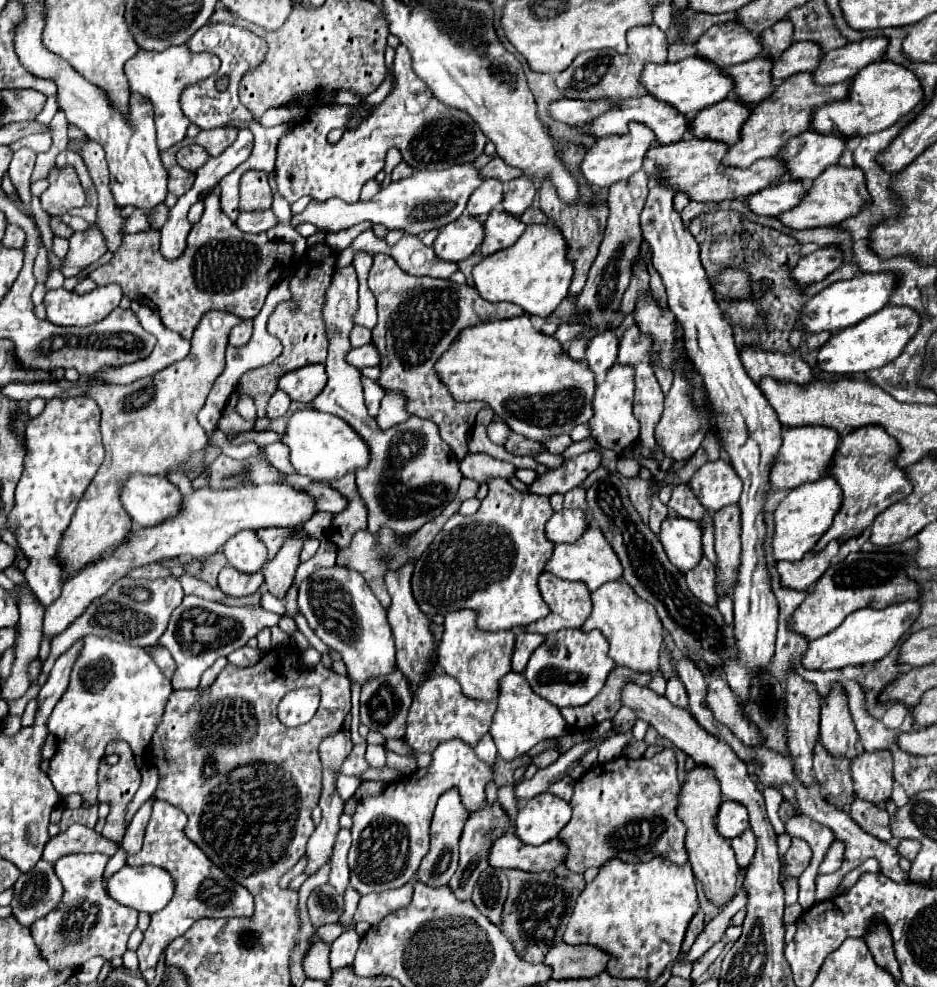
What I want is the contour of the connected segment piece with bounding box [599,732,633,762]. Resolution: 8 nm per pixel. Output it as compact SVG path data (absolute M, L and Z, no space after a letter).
M625 732L625 734L613 734L609 740L605 740L605 744L601 744L599 748L599 762L609 762L613 758L617 758L623 750L623 746L627 742L631 742L633 734Z

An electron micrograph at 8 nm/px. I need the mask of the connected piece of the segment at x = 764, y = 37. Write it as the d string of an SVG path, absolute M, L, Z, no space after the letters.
M781 20L773 24L771 30L761 32L761 42L769 46L769 56L781 56L793 42L793 24L791 20Z

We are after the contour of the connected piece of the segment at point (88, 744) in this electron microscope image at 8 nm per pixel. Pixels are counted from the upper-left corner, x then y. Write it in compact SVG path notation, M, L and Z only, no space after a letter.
M85 636L83 648L73 664L71 670L71 680L69 688L53 708L47 724L49 732L57 736L57 752L51 758L51 768L49 768L49 778L59 792L59 796L69 796L73 792L81 792L85 796L85 808L97 802L97 764L105 754L105 746L111 740L125 740L131 744L135 756L145 756L147 746L151 744L151 738L161 724L165 704L173 692L171 682L165 680L157 664L151 660L149 654L145 654L143 648L121 644L109 638L99 638L99 636Z

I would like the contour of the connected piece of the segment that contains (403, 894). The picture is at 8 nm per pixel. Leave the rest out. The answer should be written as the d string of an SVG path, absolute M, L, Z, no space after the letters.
M409 882L409 884L405 884L401 888L393 888L389 892L363 896L359 900L353 922L379 924L389 912L397 912L401 908L407 908L411 904L411 894L413 894L413 886Z

